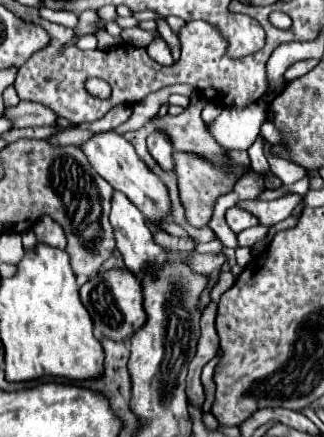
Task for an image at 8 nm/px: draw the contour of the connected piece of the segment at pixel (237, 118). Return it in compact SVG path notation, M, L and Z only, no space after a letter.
M267 103L229 107L207 127L223 149L249 149L259 135L261 123L267 119Z

